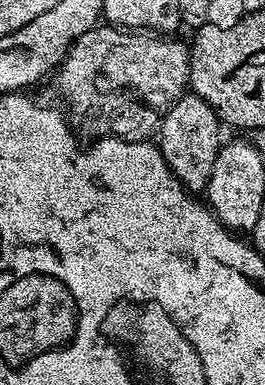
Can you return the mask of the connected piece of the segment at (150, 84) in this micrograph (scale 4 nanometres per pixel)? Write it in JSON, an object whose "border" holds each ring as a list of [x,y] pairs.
{"border":[[[109,23],[80,35],[53,74],[69,120],[82,125],[91,121],[120,141],[150,141],[158,132],[162,114],[190,84],[190,45],[178,39],[153,31],[127,31]]]}

